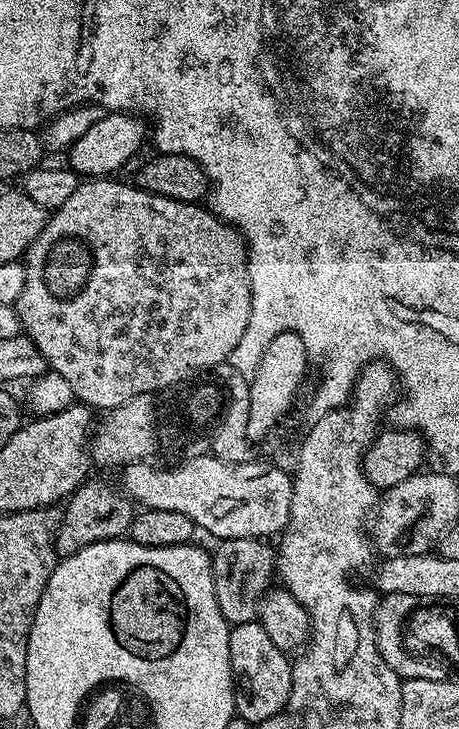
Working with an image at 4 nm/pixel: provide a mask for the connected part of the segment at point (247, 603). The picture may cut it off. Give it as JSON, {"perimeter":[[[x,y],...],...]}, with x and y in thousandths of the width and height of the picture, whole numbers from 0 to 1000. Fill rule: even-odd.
{"perimeter":[[[510,738],[477,742],[460,759],[462,791],[466,793],[466,820],[475,820],[475,837],[497,857],[525,856],[558,850],[566,838],[566,826],[586,807],[595,805],[601,782],[601,759],[595,748],[573,739]]]}

